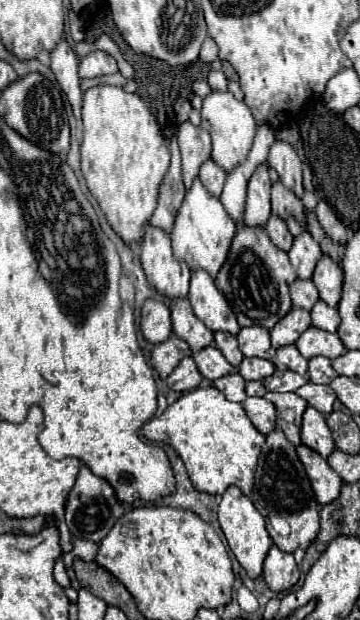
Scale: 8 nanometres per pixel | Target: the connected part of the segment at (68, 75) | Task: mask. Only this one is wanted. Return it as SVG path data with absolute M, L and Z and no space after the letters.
M61 39L57 43L57 47L51 51L51 71L55 73L61 89L67 93L67 99L73 105L73 113L75 113L75 117L79 121L83 93L79 89L77 65L79 65L79 59L77 59L75 51L71 49L71 45L65 39Z

